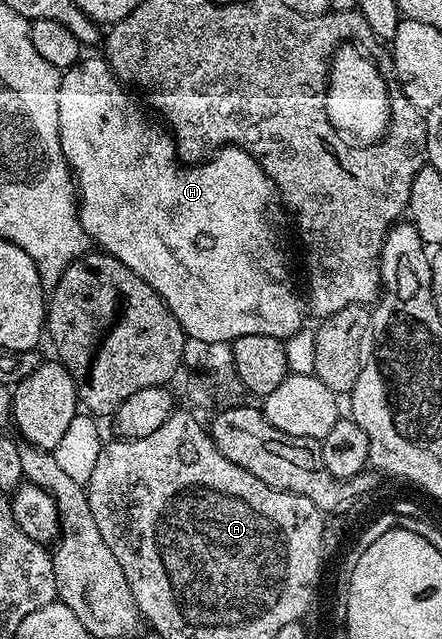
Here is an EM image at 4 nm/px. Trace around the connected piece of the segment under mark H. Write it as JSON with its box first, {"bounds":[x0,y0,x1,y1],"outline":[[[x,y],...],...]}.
{"bounds":[59,59,307,344],"outline":[[[82,59],[72,68],[64,69],[61,85],[59,86],[59,130],[61,131],[61,149],[65,159],[69,161],[70,169],[75,177],[75,191],[79,197],[79,215],[81,225],[88,233],[90,241],[98,249],[104,250],[108,255],[123,262],[143,282],[147,282],[155,289],[171,314],[179,322],[190,340],[202,340],[208,344],[229,344],[247,334],[267,334],[276,340],[288,341],[301,328],[301,319],[307,316],[303,307],[303,300],[297,297],[293,289],[293,280],[289,277],[289,268],[285,265],[285,252],[277,241],[277,232],[269,221],[265,211],[269,203],[275,200],[275,189],[269,176],[257,165],[257,159],[244,152],[242,148],[226,146],[212,158],[186,166],[177,155],[177,145],[174,144],[172,135],[160,123],[152,124],[143,113],[137,109],[137,104],[124,92],[122,81],[113,75],[113,71],[104,59]]]}

